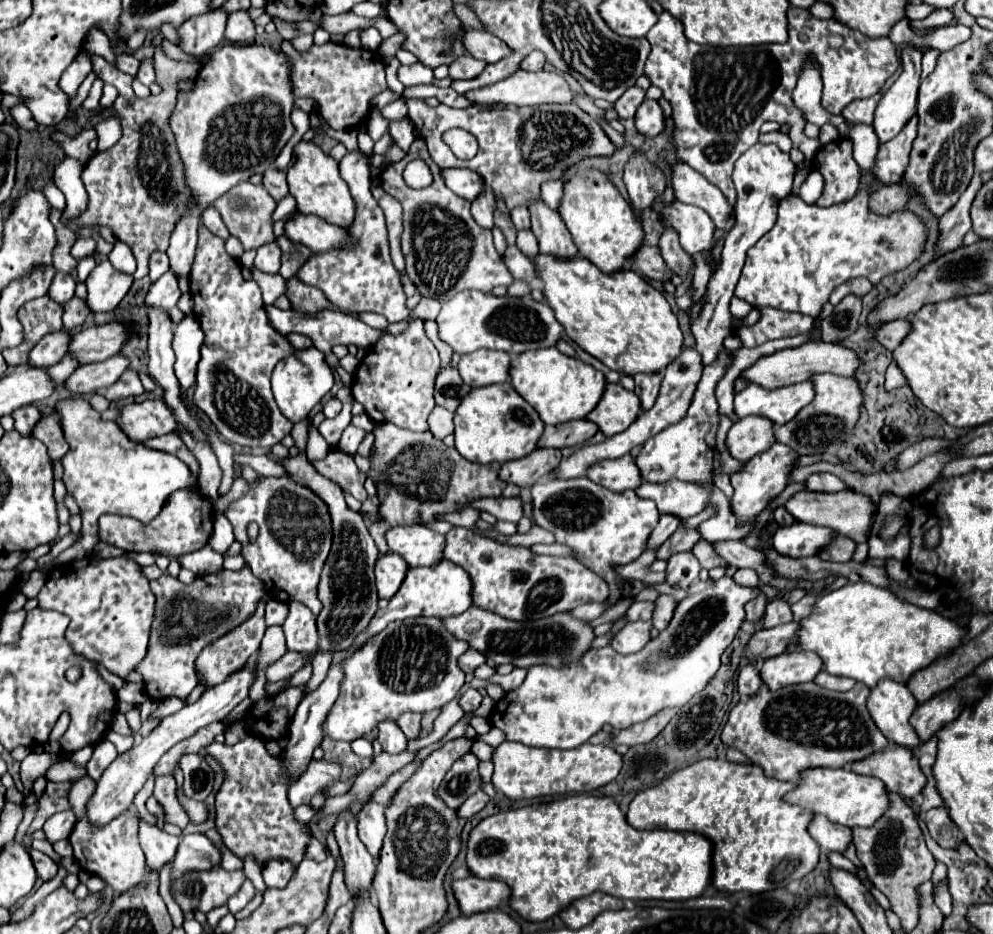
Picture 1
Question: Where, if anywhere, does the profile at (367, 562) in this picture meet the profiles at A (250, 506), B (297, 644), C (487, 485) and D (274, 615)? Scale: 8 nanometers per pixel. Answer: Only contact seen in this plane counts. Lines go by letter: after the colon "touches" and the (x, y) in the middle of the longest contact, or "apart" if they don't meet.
A: touches (332, 535)
B: touches (317, 632)
C: touches (373, 540)
D: apart

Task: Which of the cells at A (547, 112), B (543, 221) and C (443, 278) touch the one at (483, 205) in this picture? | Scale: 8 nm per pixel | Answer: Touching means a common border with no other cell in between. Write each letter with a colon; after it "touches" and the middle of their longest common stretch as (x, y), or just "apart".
A: touches (490, 187)
B: apart
C: touches (476, 221)

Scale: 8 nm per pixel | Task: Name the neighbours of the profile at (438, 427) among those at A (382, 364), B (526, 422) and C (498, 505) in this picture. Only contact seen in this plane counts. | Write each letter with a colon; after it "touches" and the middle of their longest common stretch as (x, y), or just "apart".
A: touches (428, 417)
B: touches (453, 423)
C: apart

